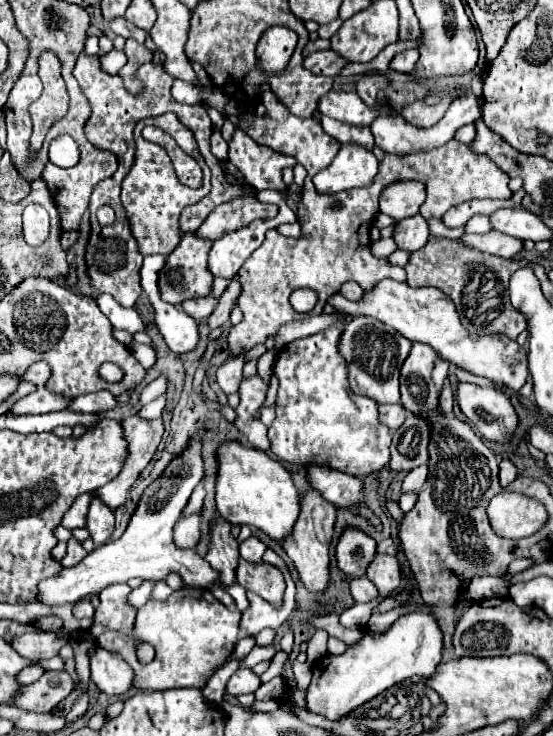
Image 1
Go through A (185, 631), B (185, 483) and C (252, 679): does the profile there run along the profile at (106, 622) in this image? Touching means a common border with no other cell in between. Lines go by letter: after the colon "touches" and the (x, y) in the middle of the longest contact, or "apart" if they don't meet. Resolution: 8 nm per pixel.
A: touches (121, 631)
B: touches (110, 584)
C: apart

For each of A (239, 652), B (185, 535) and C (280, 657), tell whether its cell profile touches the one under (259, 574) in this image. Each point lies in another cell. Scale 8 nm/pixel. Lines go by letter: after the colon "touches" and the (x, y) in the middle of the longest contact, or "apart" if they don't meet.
A: apart
B: apart
C: apart

